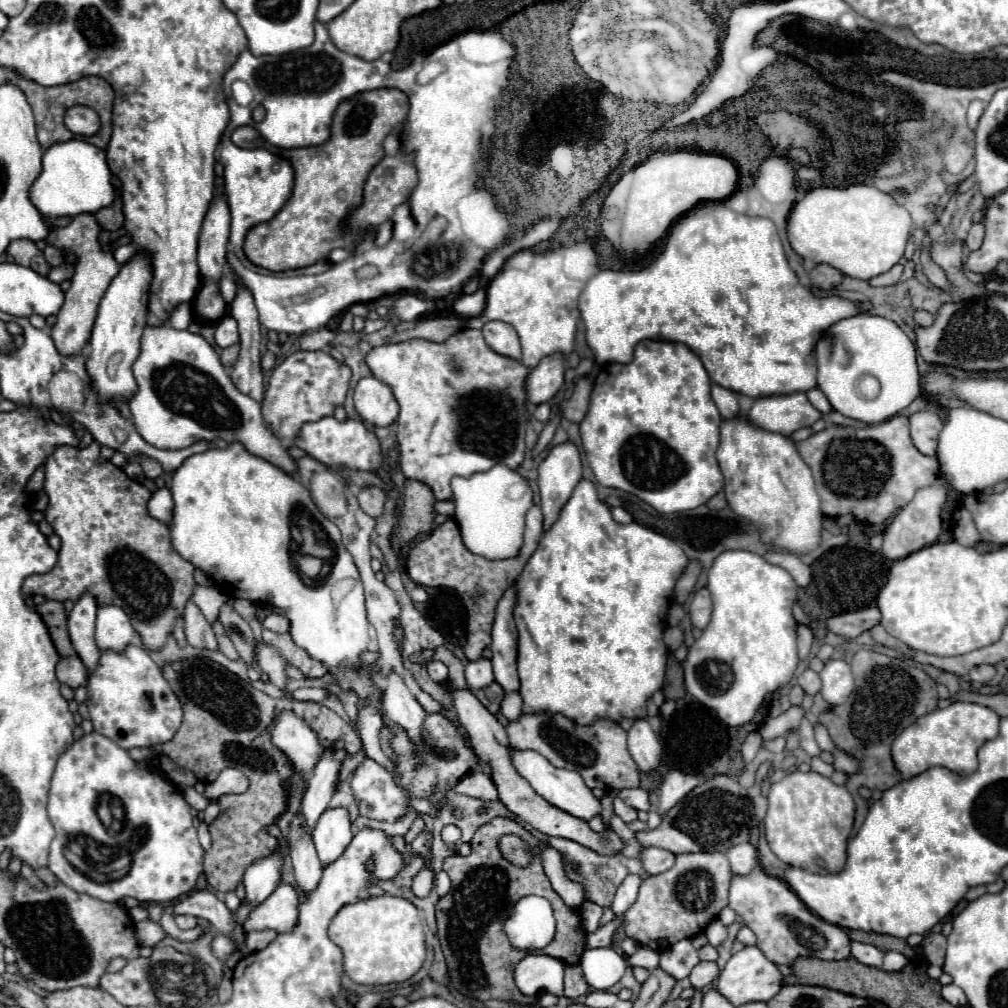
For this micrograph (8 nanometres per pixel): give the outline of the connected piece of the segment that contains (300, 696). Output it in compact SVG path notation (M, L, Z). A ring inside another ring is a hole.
M299 688L291 692L293 700L311 700L311 702L321 702L329 692L327 690L317 690L317 688Z

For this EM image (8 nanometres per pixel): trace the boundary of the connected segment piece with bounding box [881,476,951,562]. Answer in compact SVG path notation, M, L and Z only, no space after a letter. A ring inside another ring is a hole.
M941 476L933 486L925 488L925 490L919 490L915 494L913 502L909 502L903 510L899 510L901 514L897 514L897 518L893 518L893 522L887 526L885 536L883 536L881 554L883 554L885 560L889 560L889 562L901 560L901 558L909 556L911 552L917 552L917 550L937 542L937 538L941 534L941 516L939 516L939 512L945 506L949 488L951 488L949 482Z

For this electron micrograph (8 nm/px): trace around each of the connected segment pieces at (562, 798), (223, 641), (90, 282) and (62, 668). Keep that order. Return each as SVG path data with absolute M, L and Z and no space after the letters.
M513 750L513 766L533 786L533 790L539 796L543 796L549 804L557 806L559 810L563 810L575 818L581 818L585 822L589 822L591 818L601 814L601 802L593 796L593 792L585 786L585 782L581 782L581 776L577 772L555 768L547 758L543 758L541 754L537 754L533 750L527 750L527 752Z
M219 634L219 636L217 636L217 642L219 642L219 650L221 650L229 660L239 660L239 654L237 654L233 642L229 642L229 638L225 638L225 634Z
M79 214L75 216L65 228L51 230L47 236L47 242L57 246L57 248L67 248L79 256L79 262L75 264L75 274L71 280L71 288L65 292L65 302L61 310L57 312L57 322L51 326L51 338L55 342L55 348L59 350L61 356L79 356L83 344L89 340L95 316L97 316L97 306L105 290L109 288L111 280L119 274L121 264L115 262L115 258L107 252L101 250L97 242L99 234L97 222L93 222L91 214Z
M69 656L69 658L59 660L57 678L59 678L59 682L63 682L67 686L77 688L87 682L87 672L85 672L85 666L81 666L81 660L77 656Z

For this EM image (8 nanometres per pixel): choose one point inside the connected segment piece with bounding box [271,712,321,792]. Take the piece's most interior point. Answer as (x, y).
(290, 734)

